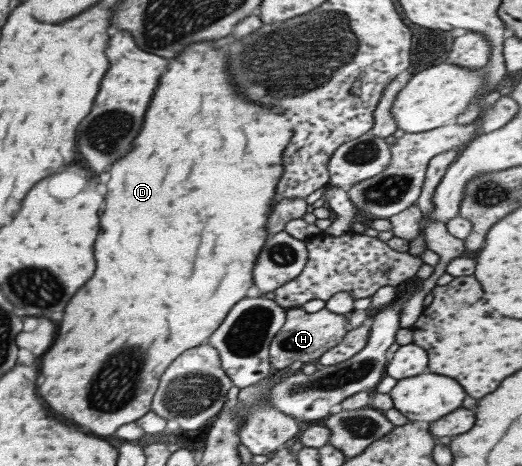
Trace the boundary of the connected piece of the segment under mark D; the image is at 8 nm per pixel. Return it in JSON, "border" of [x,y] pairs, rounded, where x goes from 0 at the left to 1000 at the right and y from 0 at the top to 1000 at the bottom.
{"border":[[[372,92],[360,97],[337,127],[326,131],[322,152],[307,165],[307,178],[287,212],[287,225],[276,247],[276,264],[268,285],[257,298],[253,328],[234,337],[226,350],[211,358],[211,384],[203,393],[203,423],[199,423],[199,453],[192,461],[192,491],[180,521],[180,556],[184,582],[153,624],[138,633],[130,655],[119,667],[119,685],[111,693],[107,727],[100,732],[96,749],[77,770],[77,822],[69,843],[80,852],[88,873],[119,899],[134,903],[149,916],[149,925],[176,929],[176,933],[215,933],[230,912],[255,908],[287,882],[287,856],[303,830],[303,813],[322,779],[345,762],[349,753],[395,736],[397,723],[425,693],[443,659],[467,639],[475,616],[483,612],[483,564],[487,552],[506,528],[513,511],[510,472],[521,444],[517,433],[525,423],[533,382],[540,373],[540,328],[556,300],[556,247],[540,247],[529,230],[490,230],[487,221],[467,221],[452,195],[437,178],[437,161],[429,152],[429,118],[406,105],[402,92]]]}

